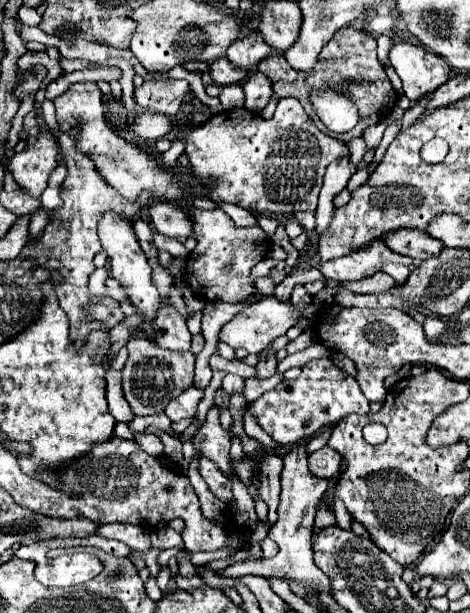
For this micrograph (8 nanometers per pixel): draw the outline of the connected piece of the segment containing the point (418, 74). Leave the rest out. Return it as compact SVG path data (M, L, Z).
M395 43L389 51L389 61L403 81L403 93L411 101L419 101L433 93L449 79L449 65L443 57L437 57L417 45Z

